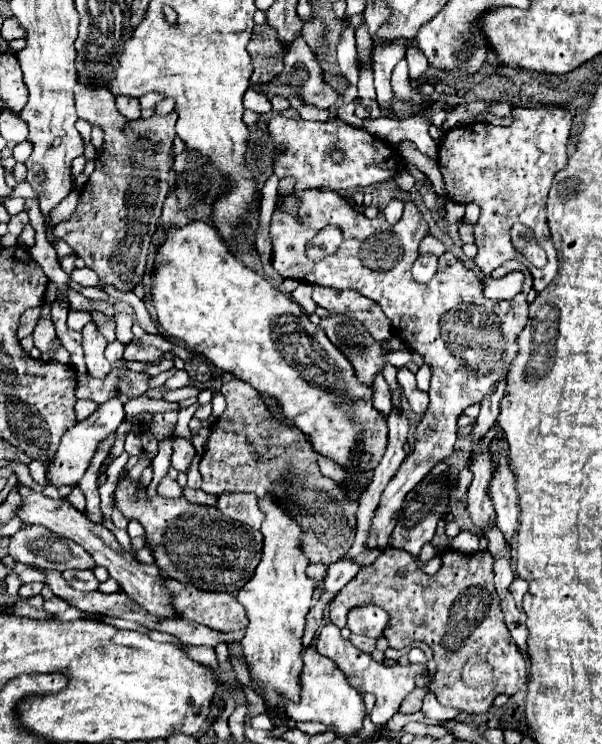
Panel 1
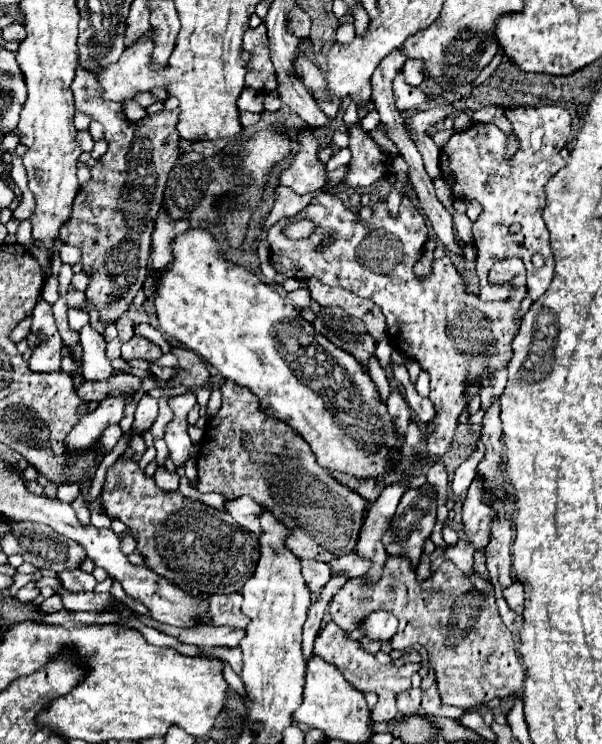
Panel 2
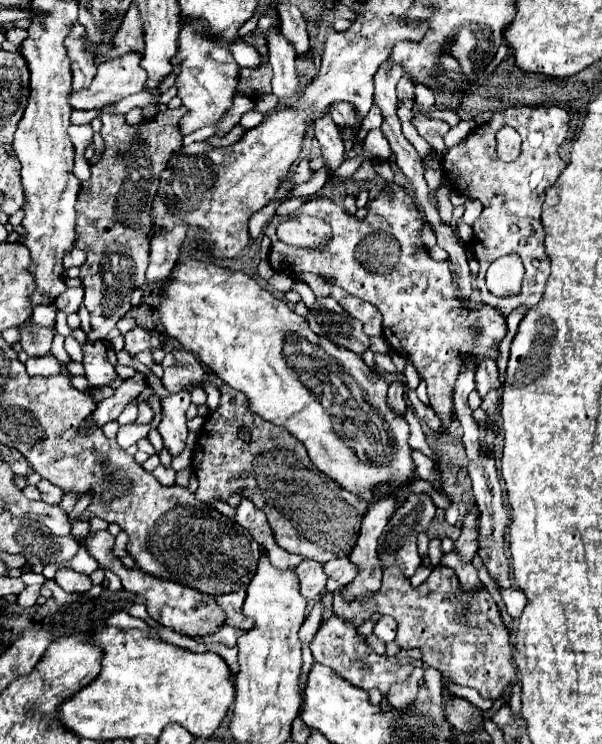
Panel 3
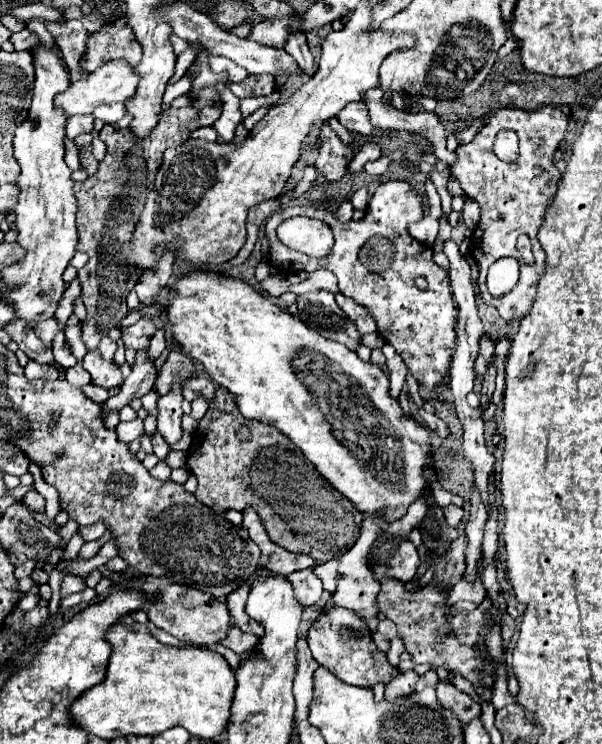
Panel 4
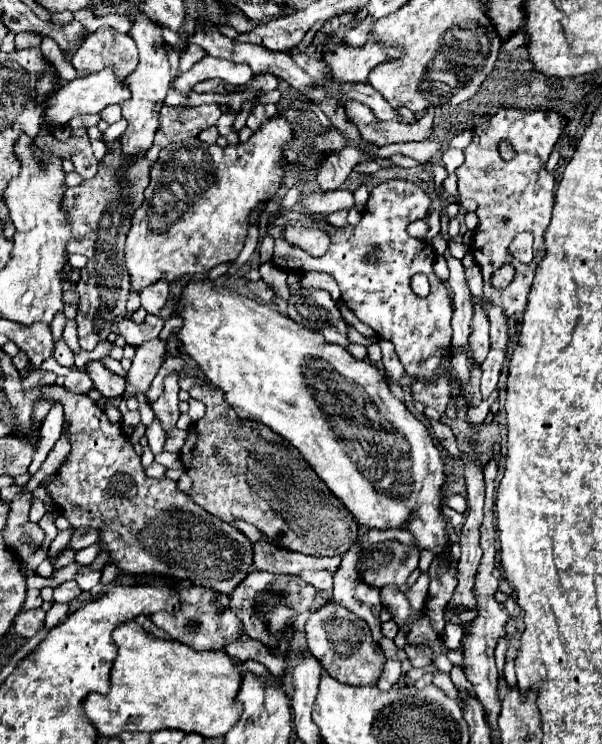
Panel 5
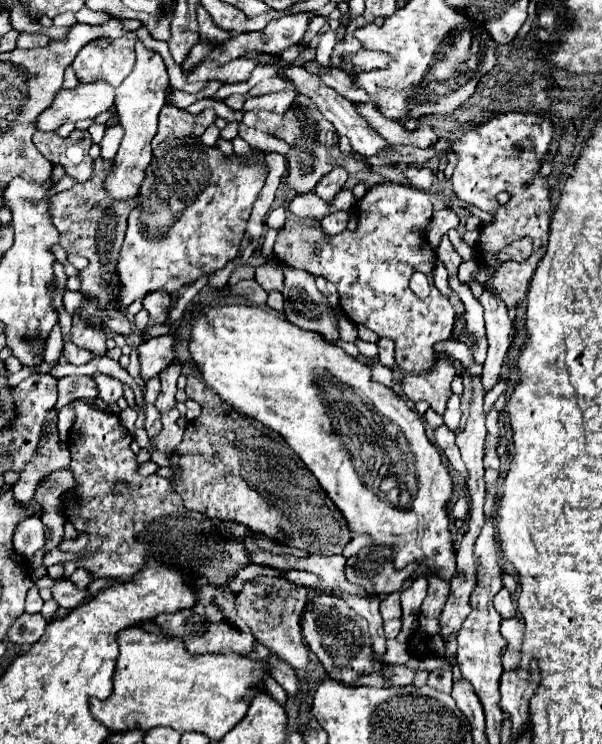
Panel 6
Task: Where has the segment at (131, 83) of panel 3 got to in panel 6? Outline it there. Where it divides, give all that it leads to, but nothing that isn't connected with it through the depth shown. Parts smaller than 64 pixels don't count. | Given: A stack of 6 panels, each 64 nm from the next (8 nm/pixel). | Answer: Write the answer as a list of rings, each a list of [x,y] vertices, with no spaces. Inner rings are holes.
[[[106,80],[94,84],[78,84],[72,90],[62,88],[56,100],[38,116],[38,130],[52,132],[66,122],[78,122],[82,118],[94,118],[114,106],[116,92]]]

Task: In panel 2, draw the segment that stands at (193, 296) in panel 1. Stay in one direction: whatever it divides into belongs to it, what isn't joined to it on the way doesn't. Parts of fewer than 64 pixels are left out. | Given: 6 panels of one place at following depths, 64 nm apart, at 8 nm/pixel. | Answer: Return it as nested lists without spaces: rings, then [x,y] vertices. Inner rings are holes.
[[[192,228],[184,232],[184,236],[176,236],[172,254],[174,260],[160,274],[154,300],[160,330],[178,340],[184,348],[200,354],[224,378],[250,388],[260,398],[266,414],[276,416],[304,436],[322,468],[348,472],[358,478],[380,476],[392,460],[390,448],[398,444],[392,418],[386,406],[380,404],[378,390],[368,372],[364,372],[348,352],[336,348],[324,334],[318,334],[312,324],[302,318],[300,310],[272,286],[264,284],[250,270],[226,260],[208,230]]]

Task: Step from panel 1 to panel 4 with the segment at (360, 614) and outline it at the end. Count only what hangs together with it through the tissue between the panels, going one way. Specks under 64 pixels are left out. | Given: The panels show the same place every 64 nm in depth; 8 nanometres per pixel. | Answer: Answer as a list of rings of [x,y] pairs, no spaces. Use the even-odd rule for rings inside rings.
[[[388,618],[380,620],[376,632],[380,632],[386,640],[392,640],[392,638],[396,638],[396,624],[392,624],[392,620],[388,620]]]

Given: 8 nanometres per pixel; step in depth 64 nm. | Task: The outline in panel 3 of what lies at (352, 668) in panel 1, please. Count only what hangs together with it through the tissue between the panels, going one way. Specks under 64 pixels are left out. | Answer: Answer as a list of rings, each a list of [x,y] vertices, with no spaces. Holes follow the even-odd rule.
[[[332,616],[328,618],[326,622],[322,622],[320,630],[316,632],[312,644],[312,654],[314,654],[314,660],[316,662],[322,662],[326,666],[330,666],[334,672],[338,672],[344,680],[348,680],[352,686],[356,688],[362,688],[362,690],[372,690],[372,688],[378,688],[382,692],[382,702],[380,702],[380,708],[384,708],[384,712],[388,712],[388,690],[398,684],[398,682],[406,682],[414,670],[412,664],[408,666],[400,666],[396,660],[386,660],[384,656],[378,656],[376,652],[372,652],[366,644],[364,644],[364,638],[356,634],[354,626],[350,624],[344,624],[340,618]]]

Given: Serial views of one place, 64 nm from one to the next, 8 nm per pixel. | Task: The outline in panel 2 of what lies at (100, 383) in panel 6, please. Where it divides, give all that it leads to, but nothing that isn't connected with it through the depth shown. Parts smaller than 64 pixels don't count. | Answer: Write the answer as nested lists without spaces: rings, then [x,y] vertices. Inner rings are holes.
[[[86,324],[80,330],[80,344],[82,344],[82,362],[84,362],[84,372],[82,376],[86,380],[106,380],[112,376],[114,368],[110,360],[106,358],[106,340],[102,334],[98,334],[90,324]]]

